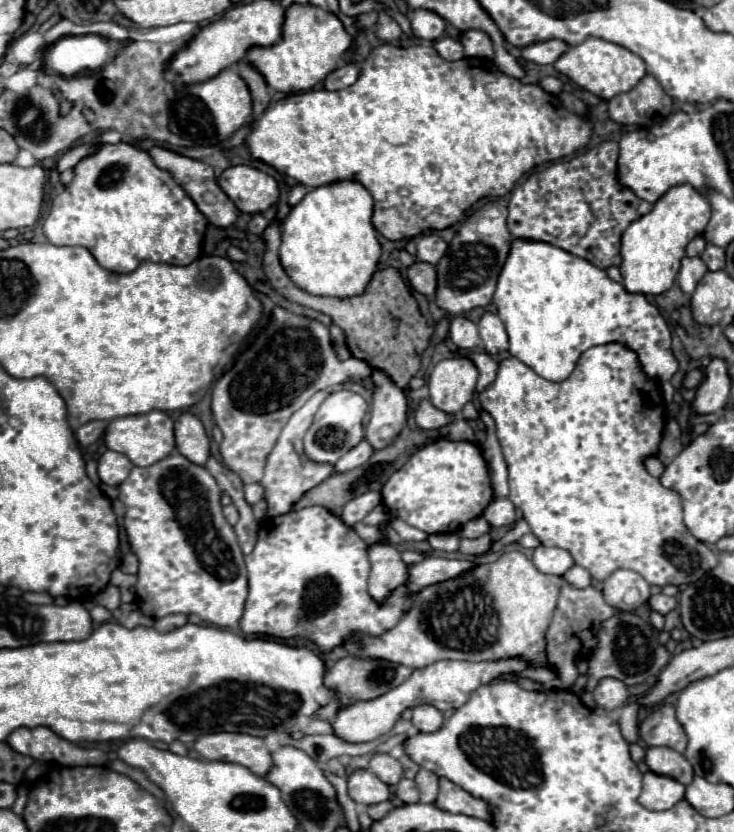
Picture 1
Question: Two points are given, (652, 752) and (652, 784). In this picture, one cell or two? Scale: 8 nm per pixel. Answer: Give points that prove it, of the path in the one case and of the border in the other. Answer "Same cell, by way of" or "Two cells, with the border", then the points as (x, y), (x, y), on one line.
Two cells, with the border (650, 770), (653, 773), (656, 773), (657, 775), (664, 775), (676, 779), (679, 783), (682, 783), (686, 786)

